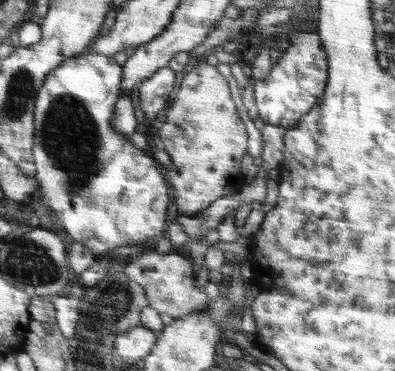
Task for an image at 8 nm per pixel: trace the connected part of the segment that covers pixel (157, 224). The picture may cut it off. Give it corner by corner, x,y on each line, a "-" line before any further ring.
86,51
75,55
74,57
64,59
57,68
53,69
47,77
45,77
42,87
39,88
38,96
35,99
34,108
34,133
33,133
33,162
35,162
35,176
34,179
39,182
38,190
41,199
47,203
51,212
55,212
56,219
63,224
63,228
67,234
78,243
91,250
91,253
97,258
101,259
105,256
113,256
112,251
119,246
135,246
141,242
148,242
150,240
159,239
166,231
167,211
169,206
175,202
174,192
171,185
167,183
165,174
161,174
161,163
157,161
152,153
151,147
149,150
142,150
134,146
127,135
115,133
113,125
111,125
111,116
115,114
115,105
117,99
120,97
121,80
123,80
123,66
121,66
112,56
107,56
93,51

